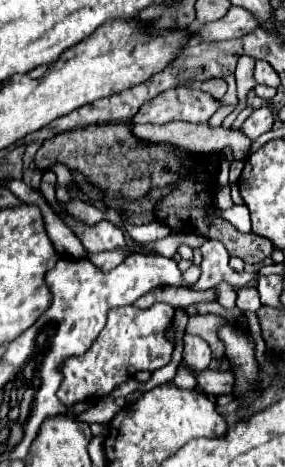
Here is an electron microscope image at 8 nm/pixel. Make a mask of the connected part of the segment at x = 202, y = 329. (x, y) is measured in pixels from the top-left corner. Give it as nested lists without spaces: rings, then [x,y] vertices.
[[[195,314],[189,318],[189,324],[187,324],[187,332],[201,336],[205,342],[209,342],[213,356],[217,356],[217,358],[223,356],[223,346],[221,346],[221,340],[217,338],[217,328],[223,326],[221,322],[227,322],[227,320],[221,316],[215,316],[215,314],[205,314],[205,316]]]

